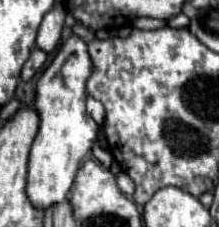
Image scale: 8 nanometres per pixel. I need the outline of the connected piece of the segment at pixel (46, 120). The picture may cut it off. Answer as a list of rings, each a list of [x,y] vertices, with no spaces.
[[[71,35],[57,51],[49,69],[43,71],[37,81],[35,109],[39,111],[41,125],[39,133],[31,145],[29,169],[27,169],[27,199],[39,211],[63,203],[69,195],[69,189],[75,179],[75,171],[81,165],[81,159],[93,147],[105,147],[105,139],[99,135],[99,125],[85,111],[85,81],[91,75],[91,59],[87,45],[81,37]]]

